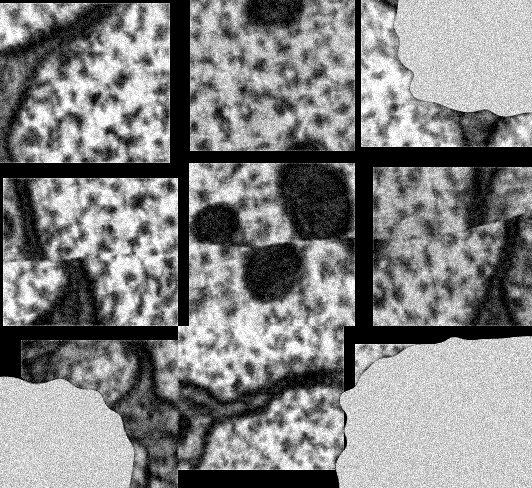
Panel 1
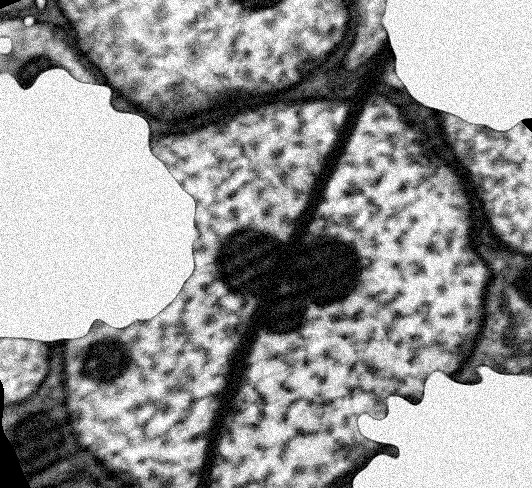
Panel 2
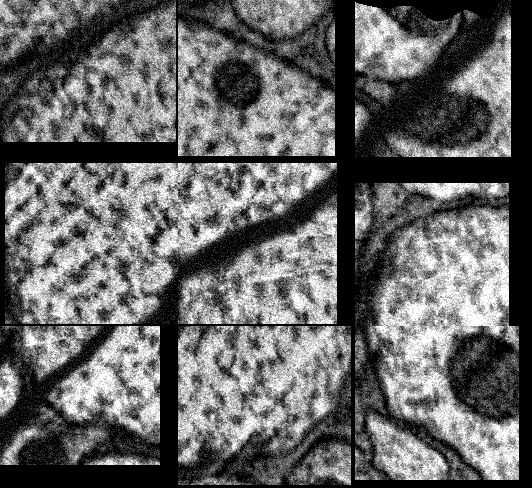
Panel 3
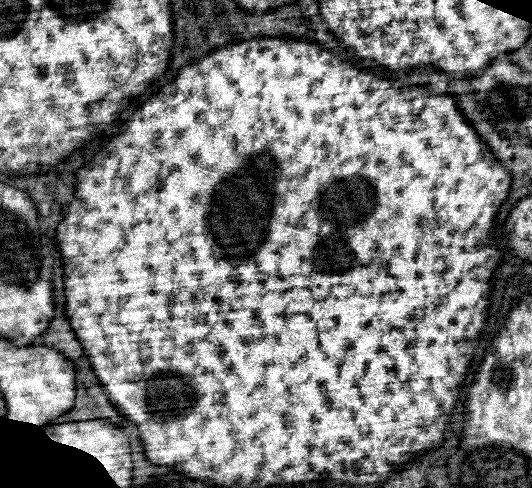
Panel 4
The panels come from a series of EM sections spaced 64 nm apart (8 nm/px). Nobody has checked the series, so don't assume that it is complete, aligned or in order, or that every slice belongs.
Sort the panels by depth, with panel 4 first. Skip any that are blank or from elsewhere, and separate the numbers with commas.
4, 1, 3, 2

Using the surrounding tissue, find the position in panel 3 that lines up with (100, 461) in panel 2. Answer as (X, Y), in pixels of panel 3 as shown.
(152, 8)

